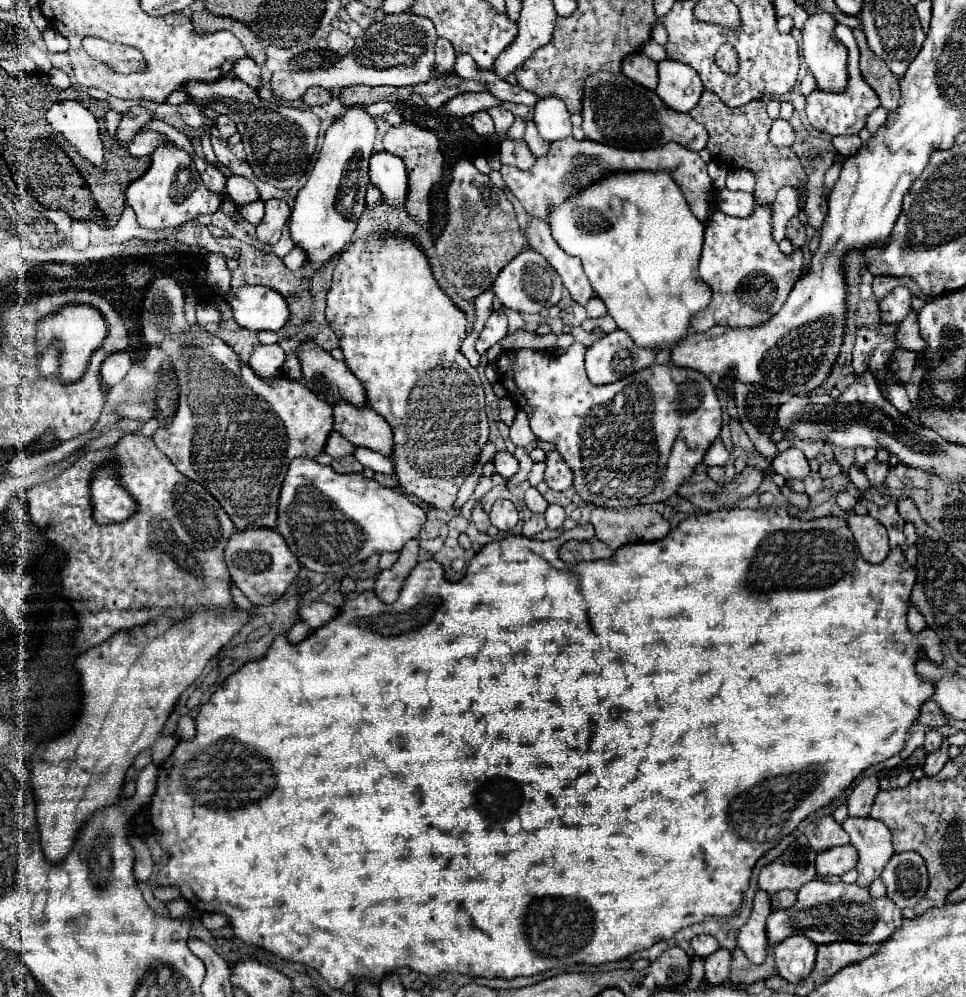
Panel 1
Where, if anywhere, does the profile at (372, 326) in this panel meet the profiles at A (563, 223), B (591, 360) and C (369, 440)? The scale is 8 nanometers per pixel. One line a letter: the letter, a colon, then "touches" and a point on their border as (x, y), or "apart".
A: apart
B: apart
C: touches (388, 425)

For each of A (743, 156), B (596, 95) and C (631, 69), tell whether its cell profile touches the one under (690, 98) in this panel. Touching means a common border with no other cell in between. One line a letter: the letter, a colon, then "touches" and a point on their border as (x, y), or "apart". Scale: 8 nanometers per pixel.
A: touches (697, 101)
B: touches (667, 105)
C: touches (657, 76)

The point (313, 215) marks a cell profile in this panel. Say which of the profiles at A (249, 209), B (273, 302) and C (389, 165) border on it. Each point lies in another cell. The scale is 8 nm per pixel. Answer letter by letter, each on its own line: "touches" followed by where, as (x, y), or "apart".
A: apart
B: apart
C: touches (368, 166)

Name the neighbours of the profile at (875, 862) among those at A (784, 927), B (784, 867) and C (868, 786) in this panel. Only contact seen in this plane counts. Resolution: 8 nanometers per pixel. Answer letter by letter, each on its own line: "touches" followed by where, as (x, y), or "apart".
A: touches (861, 886)
B: apart
C: touches (857, 816)

